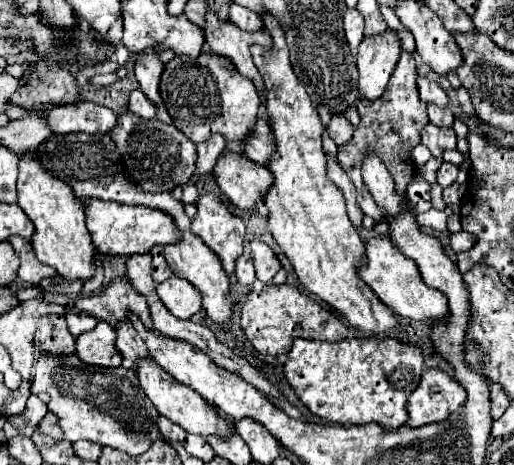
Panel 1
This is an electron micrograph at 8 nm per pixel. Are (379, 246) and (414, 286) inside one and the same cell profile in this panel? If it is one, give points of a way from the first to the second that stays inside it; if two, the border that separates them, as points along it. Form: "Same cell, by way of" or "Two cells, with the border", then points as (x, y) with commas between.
Same cell, by way of (399, 267)

